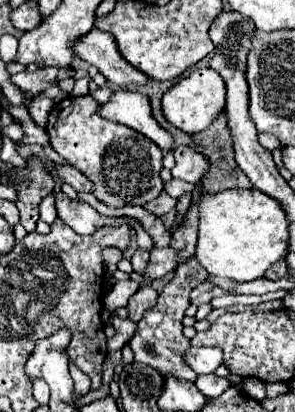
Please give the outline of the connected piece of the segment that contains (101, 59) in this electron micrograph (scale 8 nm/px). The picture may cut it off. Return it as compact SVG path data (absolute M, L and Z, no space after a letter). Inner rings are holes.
M97 28L89 30L89 34L81 36L77 44L73 44L73 54L95 66L107 78L107 82L115 86L145 84L149 80L123 60L123 56L117 52L117 42L109 32L101 32Z

